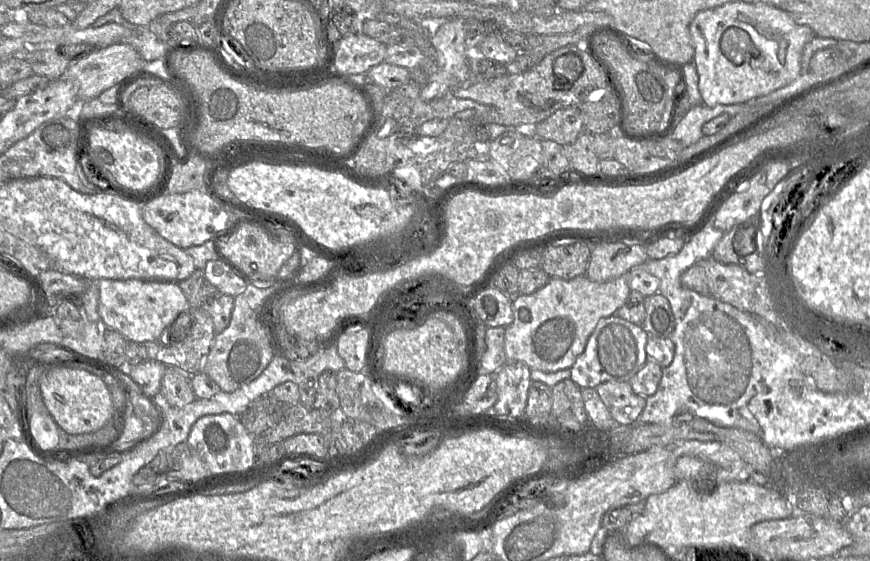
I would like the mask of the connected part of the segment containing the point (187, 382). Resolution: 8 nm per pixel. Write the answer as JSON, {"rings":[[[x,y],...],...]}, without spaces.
{"rings":[[[166,367],[160,392],[169,405],[183,407],[197,399],[192,388],[191,376],[178,367]]]}

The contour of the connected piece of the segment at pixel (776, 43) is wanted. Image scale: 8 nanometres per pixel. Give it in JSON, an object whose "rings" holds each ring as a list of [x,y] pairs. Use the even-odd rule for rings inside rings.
{"rings":[[[743,1],[698,12],[689,24],[689,32],[695,49],[698,89],[708,107],[747,102],[788,85],[801,73],[803,48],[815,37],[810,27],[797,24],[788,12],[762,2]]]}

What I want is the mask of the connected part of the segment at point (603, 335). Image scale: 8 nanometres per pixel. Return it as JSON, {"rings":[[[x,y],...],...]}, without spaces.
{"rings":[[[611,315],[599,320],[585,350],[570,368],[570,379],[581,389],[596,388],[606,382],[629,382],[647,363],[646,344],[649,335],[640,325]]]}

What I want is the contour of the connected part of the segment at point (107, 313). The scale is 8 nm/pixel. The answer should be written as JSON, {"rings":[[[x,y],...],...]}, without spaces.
{"rings":[[[100,279],[100,280],[88,280],[88,281],[97,281],[97,286],[99,289],[99,309],[98,310],[99,310],[99,315],[100,315],[102,325],[104,327],[111,328],[119,332],[129,342],[144,344],[146,342],[153,342],[153,341],[159,340],[159,338],[162,336],[165,329],[171,326],[181,313],[187,312],[191,308],[188,300],[186,299],[179,285],[155,283],[155,282],[152,282],[151,280],[140,280],[140,279],[126,279],[126,280]]]}

